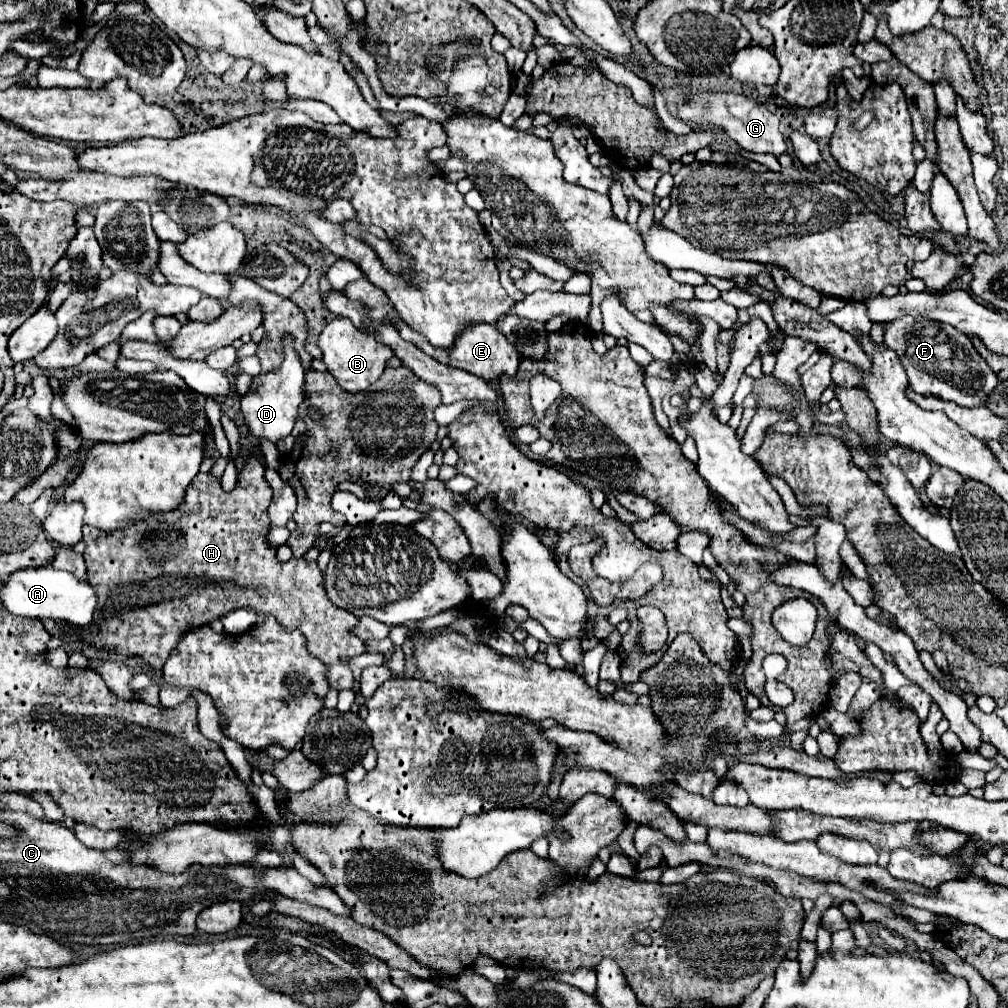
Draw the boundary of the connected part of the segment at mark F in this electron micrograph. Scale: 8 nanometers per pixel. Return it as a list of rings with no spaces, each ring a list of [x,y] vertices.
[[[904,316],[886,324],[884,344],[898,352],[906,368],[910,388],[914,392],[940,396],[964,408],[982,406],[992,390],[998,386],[996,374],[974,350],[972,340],[966,334],[960,334],[958,330],[954,330],[954,326],[946,326],[946,330],[942,328],[944,326],[940,326],[938,322],[930,322],[928,318]]]

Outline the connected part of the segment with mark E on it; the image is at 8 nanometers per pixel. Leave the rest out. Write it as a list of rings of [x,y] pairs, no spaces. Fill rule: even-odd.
[[[396,312],[390,314],[390,318],[396,322],[396,326],[400,328],[400,334],[404,340],[416,344],[424,354],[432,356],[434,360],[442,362],[442,364],[448,364],[452,368],[460,368],[460,370],[466,370],[478,378],[484,378],[486,382],[494,382],[498,380],[502,374],[508,374],[508,376],[516,376],[516,370],[518,370],[518,350],[514,350],[514,346],[510,346],[510,342],[506,342],[506,336],[502,336],[502,332],[494,326],[494,324],[486,324],[486,322],[478,322],[474,326],[466,326],[466,330],[462,330],[462,334],[454,340],[454,346],[452,350],[440,350],[440,348],[434,348],[430,346],[430,342],[426,342],[426,338],[422,338],[422,334],[414,332],[414,330],[408,330],[406,324],[400,322],[400,318],[396,316]]]

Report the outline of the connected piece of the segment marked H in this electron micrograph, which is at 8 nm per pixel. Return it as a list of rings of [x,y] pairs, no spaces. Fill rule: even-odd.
[[[250,454],[246,456],[246,468],[240,472],[238,476],[238,484],[236,488],[226,494],[220,486],[220,480],[218,478],[212,478],[210,474],[198,474],[194,478],[194,482],[190,484],[188,488],[188,494],[186,494],[186,500],[182,502],[180,508],[172,510],[172,512],[160,512],[160,514],[148,514],[142,522],[134,522],[130,524],[128,528],[124,530],[116,530],[116,532],[102,532],[98,528],[90,528],[90,526],[84,526],[84,542],[86,542],[86,554],[84,554],[84,560],[86,560],[86,568],[88,568],[88,582],[94,586],[96,594],[98,594],[98,608],[96,608],[96,622],[94,626],[86,628],[84,630],[84,642],[90,644],[90,646],[96,646],[96,648],[112,648],[116,650],[116,654],[124,654],[124,656],[142,656],[154,670],[160,670],[164,666],[164,662],[168,660],[172,648],[178,644],[178,640],[190,632],[192,628],[198,628],[198,626],[204,626],[204,624],[210,624],[212,620],[216,618],[222,618],[226,616],[228,612],[232,612],[232,598],[260,598],[258,602],[258,612],[260,614],[266,614],[266,616],[274,616],[278,622],[282,622],[284,628],[288,630],[302,630],[302,634],[308,638],[308,650],[312,656],[320,658],[326,666],[328,666],[328,682],[330,682],[330,688],[338,688],[338,690],[344,690],[344,688],[352,688],[354,684],[354,678],[352,678],[352,670],[346,666],[346,660],[352,658],[352,656],[358,656],[362,652],[366,652],[366,646],[360,638],[352,636],[350,630],[358,624],[358,618],[338,606],[334,606],[328,596],[326,596],[326,590],[324,590],[324,574],[320,572],[318,564],[316,562],[306,562],[304,558],[300,560],[290,560],[290,562],[278,562],[276,560],[276,548],[268,542],[268,530],[270,530],[270,520],[268,520],[268,506],[270,506],[270,500],[272,500],[272,488],[270,484],[266,482],[264,478],[264,466],[260,464],[260,458],[256,454]]]

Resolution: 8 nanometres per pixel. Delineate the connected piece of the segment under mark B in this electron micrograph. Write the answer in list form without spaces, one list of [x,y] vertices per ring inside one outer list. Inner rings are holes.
[[[348,318],[332,320],[320,334],[318,346],[324,354],[324,364],[328,372],[338,380],[338,384],[348,392],[358,392],[370,388],[384,372],[386,362],[394,356],[390,348],[384,348],[372,336],[362,334]]]

